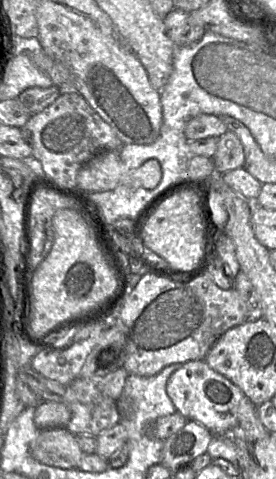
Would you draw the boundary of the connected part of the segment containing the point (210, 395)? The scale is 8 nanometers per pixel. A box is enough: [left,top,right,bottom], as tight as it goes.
[166,360,245,434]

